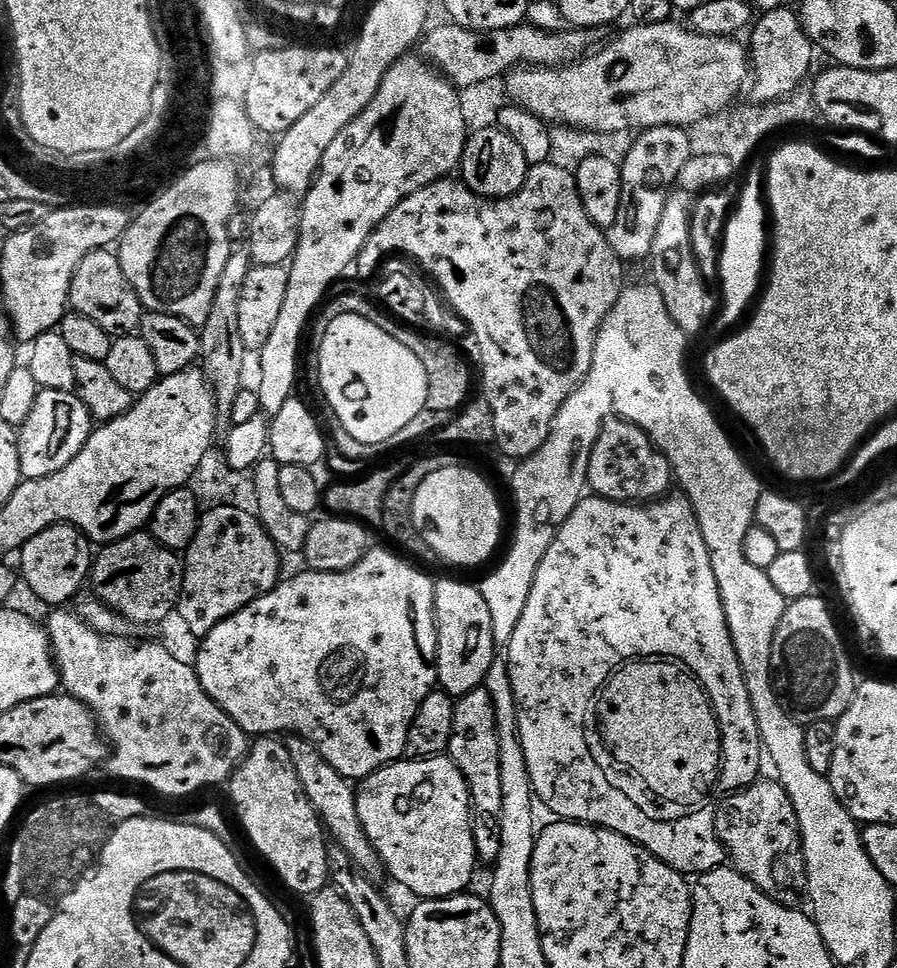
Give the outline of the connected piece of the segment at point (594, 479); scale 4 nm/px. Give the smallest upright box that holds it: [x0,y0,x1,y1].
[587,416,674,503]

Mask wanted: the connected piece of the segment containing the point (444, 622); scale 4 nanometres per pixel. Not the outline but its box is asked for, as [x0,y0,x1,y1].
[435,579,498,698]

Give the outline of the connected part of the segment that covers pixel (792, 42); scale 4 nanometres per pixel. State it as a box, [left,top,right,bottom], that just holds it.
[750,8,814,105]

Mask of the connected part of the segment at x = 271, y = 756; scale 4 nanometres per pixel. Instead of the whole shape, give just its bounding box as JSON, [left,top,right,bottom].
[230,738,330,898]

